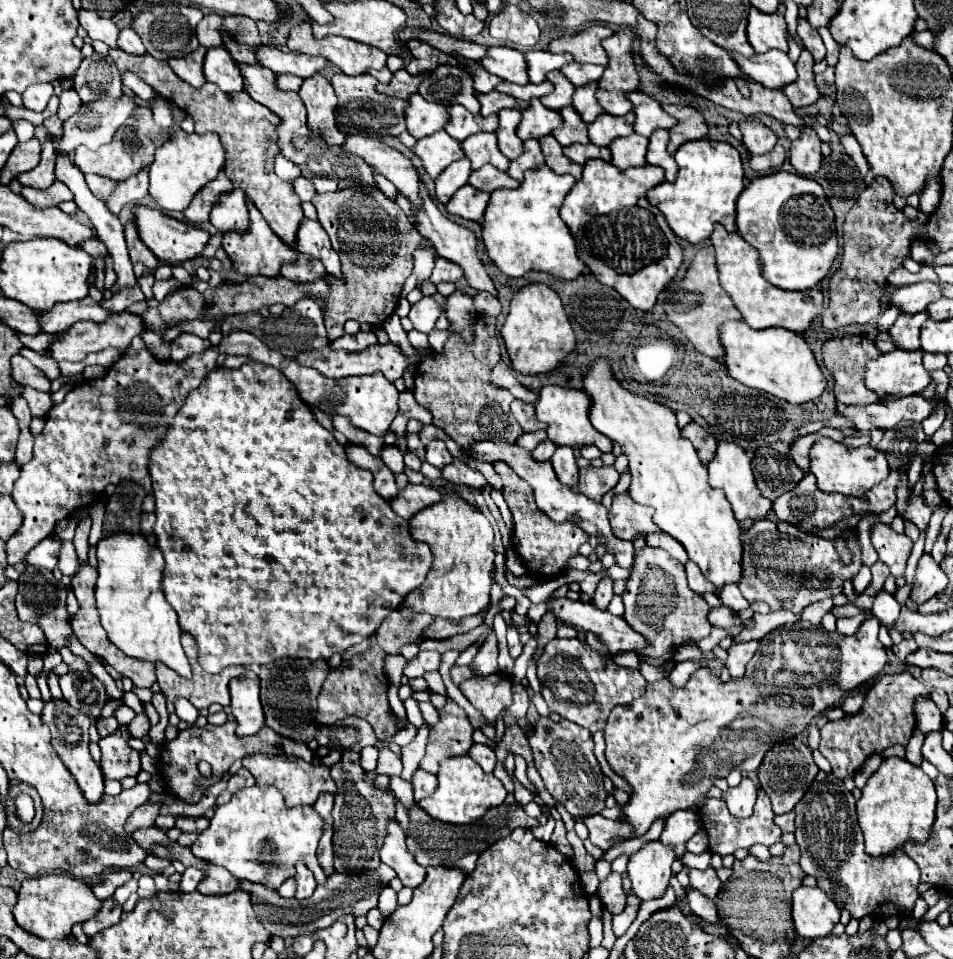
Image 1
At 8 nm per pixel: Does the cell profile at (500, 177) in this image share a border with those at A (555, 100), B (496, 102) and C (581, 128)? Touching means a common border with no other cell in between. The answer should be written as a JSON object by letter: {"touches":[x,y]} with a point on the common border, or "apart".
{"A":"apart","B":"apart","C":"apart"}

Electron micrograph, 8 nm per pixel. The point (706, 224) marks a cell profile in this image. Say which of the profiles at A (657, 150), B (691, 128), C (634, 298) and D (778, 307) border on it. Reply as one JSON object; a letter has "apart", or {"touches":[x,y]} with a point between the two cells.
{"A":{"touches":[677,169]},"B":{"touches":[689,140]},"C":{"touches":[660,210]},"D":{"touches":[723,226]}}

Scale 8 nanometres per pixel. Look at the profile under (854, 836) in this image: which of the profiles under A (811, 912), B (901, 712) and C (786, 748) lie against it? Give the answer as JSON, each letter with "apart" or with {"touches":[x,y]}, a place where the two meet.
{"A":{"touches":[829,897]},"B":{"touches":[836,776]},"C":{"touches":[806,790]}}

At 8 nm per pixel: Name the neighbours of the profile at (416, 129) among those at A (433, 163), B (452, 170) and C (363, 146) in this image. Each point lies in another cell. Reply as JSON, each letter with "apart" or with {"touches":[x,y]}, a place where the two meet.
{"A":{"touches":[430,134]},"B":"apart","C":"apart"}

